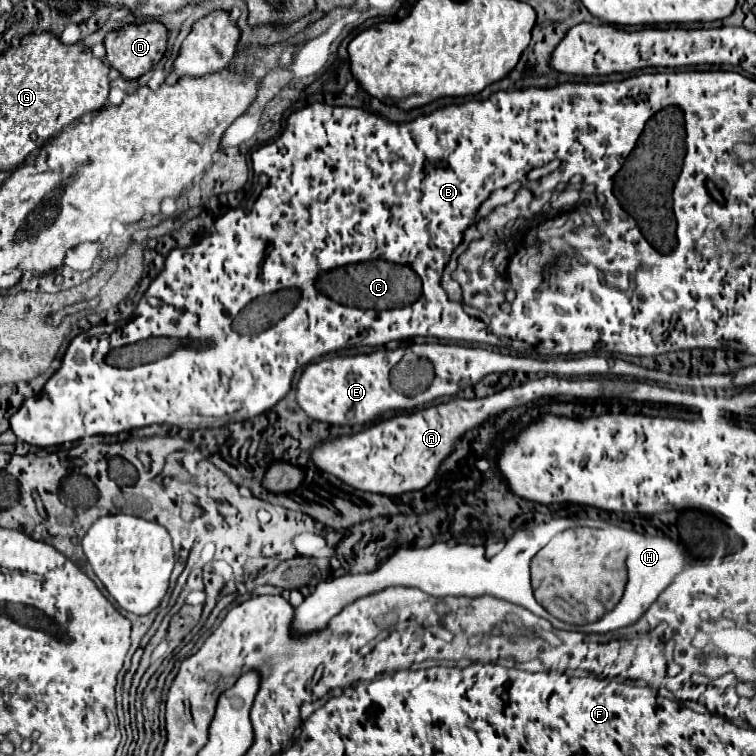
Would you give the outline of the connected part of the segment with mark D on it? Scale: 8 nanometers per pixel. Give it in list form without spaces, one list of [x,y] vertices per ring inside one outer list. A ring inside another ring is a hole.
[[[148,21],[140,25],[124,25],[120,29],[114,29],[106,35],[104,45],[106,45],[106,59],[108,63],[118,69],[126,79],[138,79],[146,71],[150,71],[164,55],[166,51],[166,41],[168,41],[168,29],[160,21]]]

